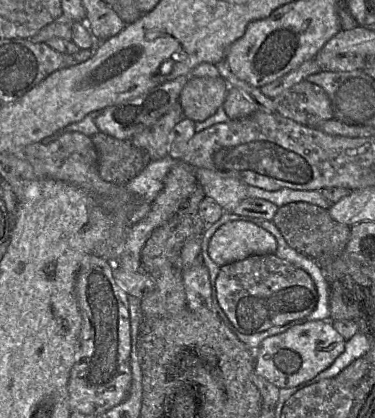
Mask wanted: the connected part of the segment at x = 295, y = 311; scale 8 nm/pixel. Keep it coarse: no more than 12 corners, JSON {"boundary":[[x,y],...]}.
{"boundary":[[273,254],[220,267],[218,303],[252,334],[308,316],[318,293]]}

